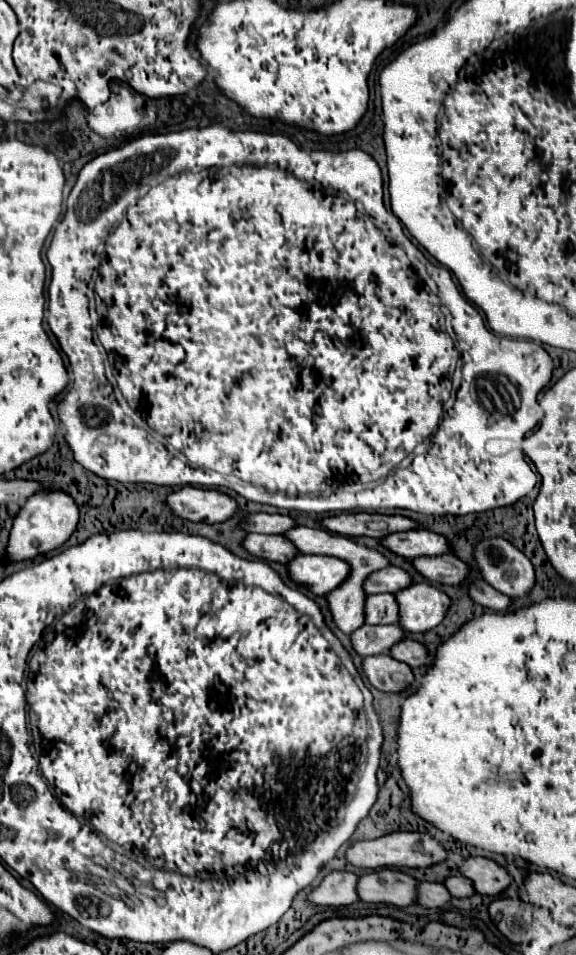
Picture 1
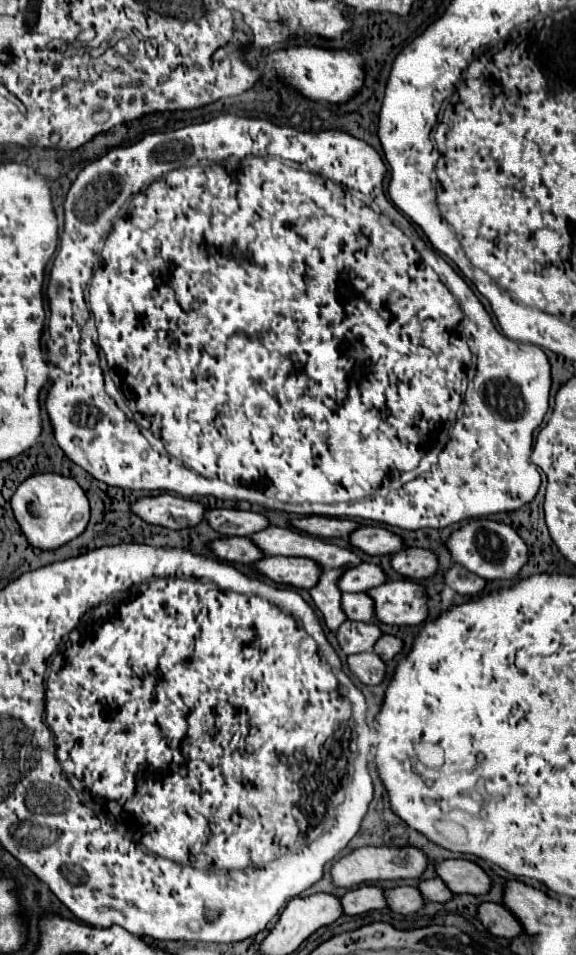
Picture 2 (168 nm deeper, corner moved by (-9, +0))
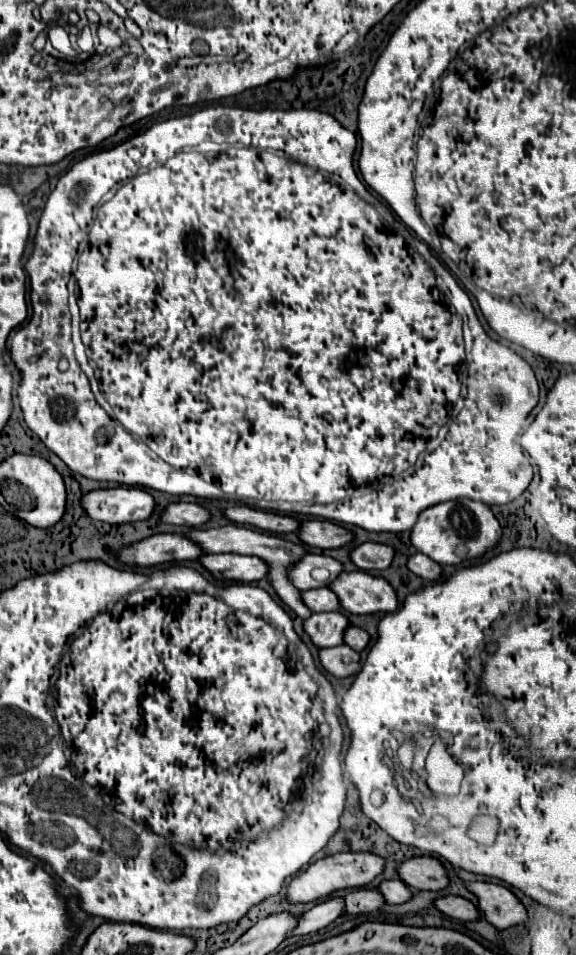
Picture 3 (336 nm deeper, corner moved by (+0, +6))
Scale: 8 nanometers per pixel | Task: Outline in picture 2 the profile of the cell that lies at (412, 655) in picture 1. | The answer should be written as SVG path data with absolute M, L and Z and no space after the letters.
M383 634L379 640L377 640L377 644L375 644L375 648L373 648L373 652L381 658L381 660L391 660L391 658L395 658L397 654L399 654L399 650L401 650L401 640L399 638L395 638L395 636L387 636L387 634Z

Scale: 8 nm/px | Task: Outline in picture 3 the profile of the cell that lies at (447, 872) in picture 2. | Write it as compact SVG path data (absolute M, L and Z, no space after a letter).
M418 856L402 862L398 876L416 890L444 890L450 884L448 870L434 856Z

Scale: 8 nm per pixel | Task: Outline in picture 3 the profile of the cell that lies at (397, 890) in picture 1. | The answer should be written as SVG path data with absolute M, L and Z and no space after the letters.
M328 898L324 902L318 902L312 910L304 912L300 918L300 926L296 928L296 932L292 934L308 934L308 932L316 932L324 926L328 926L330 922L334 922L338 916L344 914L344 898Z

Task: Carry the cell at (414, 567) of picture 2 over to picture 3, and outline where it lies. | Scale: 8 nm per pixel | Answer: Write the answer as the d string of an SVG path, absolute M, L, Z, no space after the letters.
M364 542L356 550L352 550L352 562L362 570L386 570L394 562L396 550L386 544Z

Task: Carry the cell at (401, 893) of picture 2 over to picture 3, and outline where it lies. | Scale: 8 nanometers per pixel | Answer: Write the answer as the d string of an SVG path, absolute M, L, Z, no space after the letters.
M358 888L346 894L346 912L360 914L360 912L374 912L384 906L384 896L378 888Z

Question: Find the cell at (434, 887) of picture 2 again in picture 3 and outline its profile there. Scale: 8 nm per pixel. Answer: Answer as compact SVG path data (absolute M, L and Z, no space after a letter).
M398 878L396 880L384 880L380 884L380 890L382 890L388 904L404 904L414 896L414 890Z

